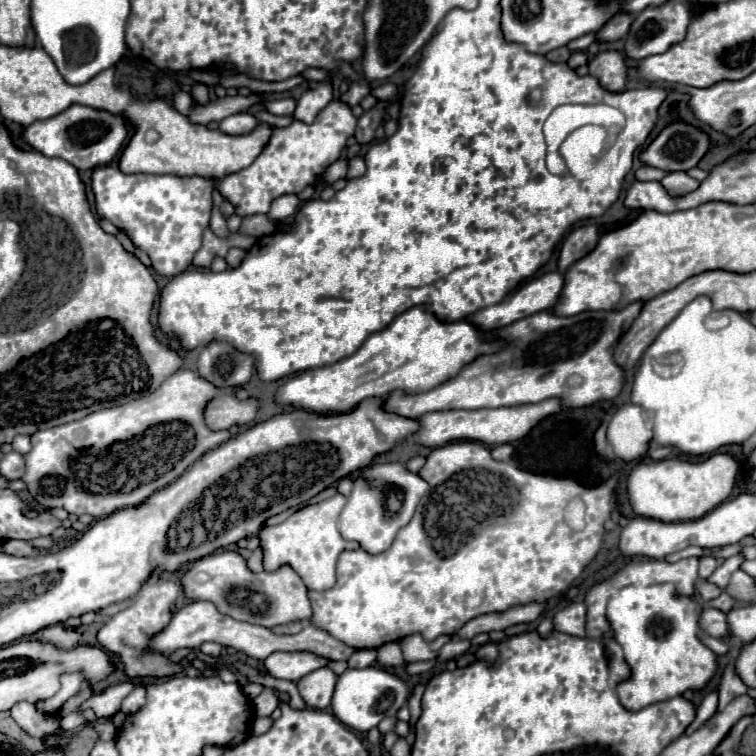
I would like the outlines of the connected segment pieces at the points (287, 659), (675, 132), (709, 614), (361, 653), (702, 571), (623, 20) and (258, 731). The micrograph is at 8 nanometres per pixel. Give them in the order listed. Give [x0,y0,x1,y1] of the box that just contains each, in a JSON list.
[[264,652,328,682],[642,122,708,170],[700,608,728,638],[348,649,377,669],[698,557,724,578],[598,16,632,42],[251,717,273,735]]

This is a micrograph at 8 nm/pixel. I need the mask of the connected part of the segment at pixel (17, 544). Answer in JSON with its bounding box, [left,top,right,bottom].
[2,540,38,556]

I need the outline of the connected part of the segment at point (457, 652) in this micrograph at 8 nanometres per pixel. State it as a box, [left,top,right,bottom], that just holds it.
[436,640,470,660]

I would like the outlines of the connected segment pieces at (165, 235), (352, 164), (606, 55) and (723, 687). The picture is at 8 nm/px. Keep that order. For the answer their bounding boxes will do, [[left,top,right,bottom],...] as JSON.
[[92,166,216,276],[346,156,364,180],[588,52,626,92],[718,664,746,710]]

